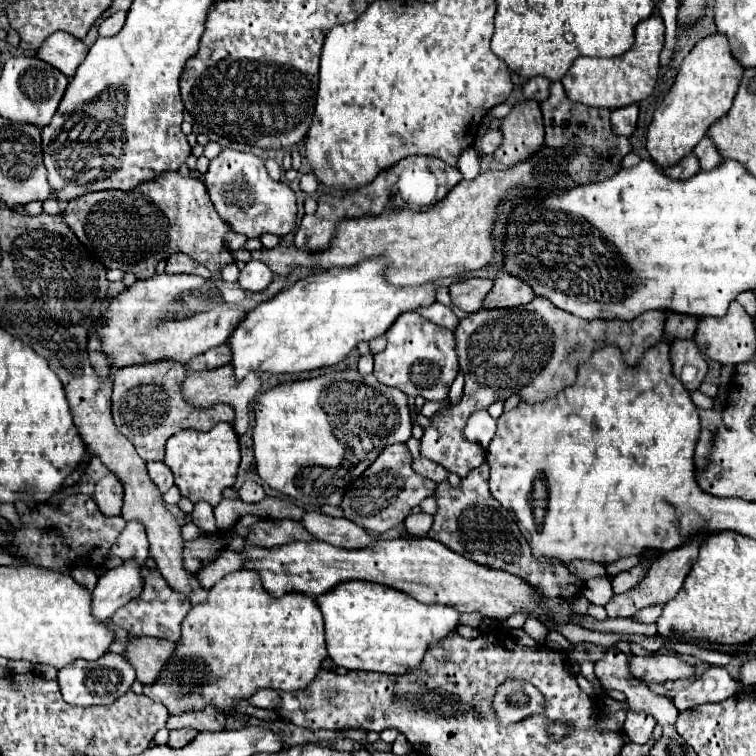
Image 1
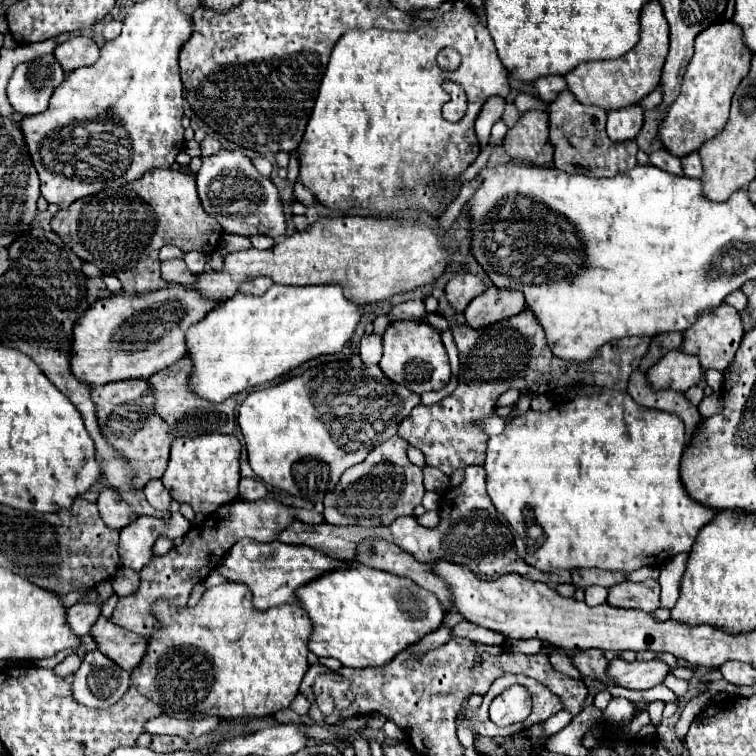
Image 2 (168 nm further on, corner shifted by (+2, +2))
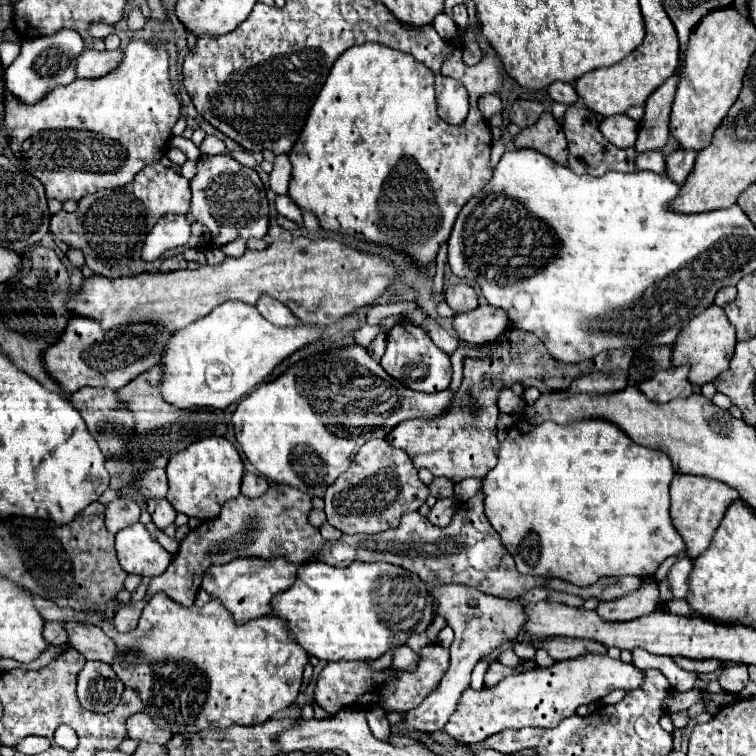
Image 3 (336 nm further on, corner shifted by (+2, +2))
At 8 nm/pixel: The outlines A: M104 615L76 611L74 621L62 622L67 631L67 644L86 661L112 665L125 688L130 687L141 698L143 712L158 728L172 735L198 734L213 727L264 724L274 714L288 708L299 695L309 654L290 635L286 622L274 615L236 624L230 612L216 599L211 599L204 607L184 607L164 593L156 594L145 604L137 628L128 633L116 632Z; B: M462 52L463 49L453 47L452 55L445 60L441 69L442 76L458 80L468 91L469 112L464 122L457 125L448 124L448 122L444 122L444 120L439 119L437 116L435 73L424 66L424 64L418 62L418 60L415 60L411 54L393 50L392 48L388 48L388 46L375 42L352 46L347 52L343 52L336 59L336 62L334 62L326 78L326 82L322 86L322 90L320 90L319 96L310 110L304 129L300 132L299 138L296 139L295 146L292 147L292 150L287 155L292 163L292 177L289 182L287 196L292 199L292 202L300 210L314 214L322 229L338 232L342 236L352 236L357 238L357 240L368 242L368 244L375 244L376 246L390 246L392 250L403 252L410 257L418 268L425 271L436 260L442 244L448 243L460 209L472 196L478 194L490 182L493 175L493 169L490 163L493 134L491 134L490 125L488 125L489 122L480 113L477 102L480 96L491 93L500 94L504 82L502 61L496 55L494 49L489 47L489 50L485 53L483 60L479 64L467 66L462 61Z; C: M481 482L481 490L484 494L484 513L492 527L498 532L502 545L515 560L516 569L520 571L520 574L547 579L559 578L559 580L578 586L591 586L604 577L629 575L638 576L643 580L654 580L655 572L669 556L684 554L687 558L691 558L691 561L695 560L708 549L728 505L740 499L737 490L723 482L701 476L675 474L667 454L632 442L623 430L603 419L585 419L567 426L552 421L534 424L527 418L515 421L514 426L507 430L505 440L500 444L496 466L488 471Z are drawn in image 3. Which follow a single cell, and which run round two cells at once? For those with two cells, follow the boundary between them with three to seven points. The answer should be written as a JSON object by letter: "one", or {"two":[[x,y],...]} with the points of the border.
{"A":{"two":[[74,621],[96,624],[113,642],[116,651],[111,664]]},"B":"one","C":{"two":[[675,474],[668,487],[668,511],[673,527],[685,546],[684,553]]}}

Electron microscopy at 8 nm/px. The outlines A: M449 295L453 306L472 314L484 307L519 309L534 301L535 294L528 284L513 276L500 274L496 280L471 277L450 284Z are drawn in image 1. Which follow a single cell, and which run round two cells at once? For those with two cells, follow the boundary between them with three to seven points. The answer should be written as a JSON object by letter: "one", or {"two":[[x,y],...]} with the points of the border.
{"A":{"two":[[493,280],[492,286],[483,297],[483,306]]}}

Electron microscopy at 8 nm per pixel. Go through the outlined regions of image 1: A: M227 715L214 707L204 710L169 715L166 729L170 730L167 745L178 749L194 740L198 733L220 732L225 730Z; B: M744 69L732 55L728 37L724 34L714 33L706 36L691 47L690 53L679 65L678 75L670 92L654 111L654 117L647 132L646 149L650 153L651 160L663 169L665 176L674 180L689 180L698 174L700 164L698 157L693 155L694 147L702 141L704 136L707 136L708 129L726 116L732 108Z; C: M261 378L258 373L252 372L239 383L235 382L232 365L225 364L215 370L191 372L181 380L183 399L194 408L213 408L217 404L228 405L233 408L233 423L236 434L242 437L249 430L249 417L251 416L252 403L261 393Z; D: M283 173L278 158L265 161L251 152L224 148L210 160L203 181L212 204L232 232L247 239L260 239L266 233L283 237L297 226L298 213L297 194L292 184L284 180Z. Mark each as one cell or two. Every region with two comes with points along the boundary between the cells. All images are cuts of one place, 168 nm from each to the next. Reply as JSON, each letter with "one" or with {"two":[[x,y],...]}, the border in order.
{"A":{"two":[[170,731],[181,727],[191,727],[198,732]]},"B":{"two":[[692,153],[684,155],[672,165],[662,168]]},"C":"one","D":{"two":[[265,161],[265,171],[274,180],[283,180]]}}

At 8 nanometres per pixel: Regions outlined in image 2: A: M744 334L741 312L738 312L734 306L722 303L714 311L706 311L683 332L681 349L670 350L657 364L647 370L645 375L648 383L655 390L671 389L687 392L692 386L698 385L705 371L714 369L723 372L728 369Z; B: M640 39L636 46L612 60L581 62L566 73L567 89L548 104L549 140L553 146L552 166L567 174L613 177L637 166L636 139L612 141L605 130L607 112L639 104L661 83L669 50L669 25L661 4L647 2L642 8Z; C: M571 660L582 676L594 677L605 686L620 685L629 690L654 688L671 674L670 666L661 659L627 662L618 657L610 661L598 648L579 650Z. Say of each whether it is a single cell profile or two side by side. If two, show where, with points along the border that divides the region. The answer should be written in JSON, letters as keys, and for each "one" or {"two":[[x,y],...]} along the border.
{"A":{"two":[[680,349],[687,353],[693,353],[704,371]]},"B":{"two":[[567,88],[581,103],[597,105],[606,112]]},"C":{"two":[[610,661],[607,666],[607,673],[617,684]]}}

